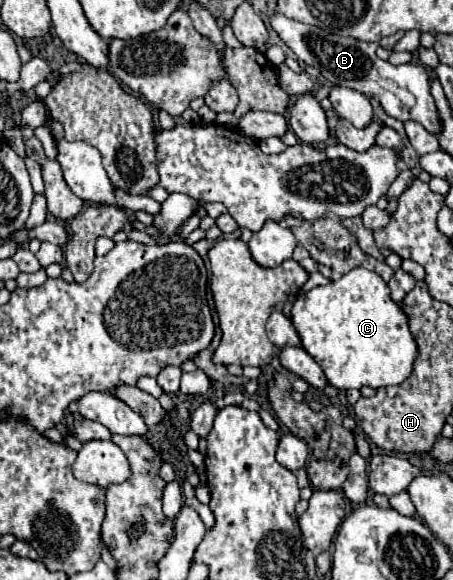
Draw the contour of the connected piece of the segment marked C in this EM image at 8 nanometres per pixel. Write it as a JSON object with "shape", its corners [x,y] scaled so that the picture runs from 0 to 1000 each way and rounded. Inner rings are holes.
{"shape":[[[781,462],[755,479],[724,486],[720,493],[702,493],[684,503],[662,507],[645,528],[640,548],[667,586],[667,600],[706,628],[720,655],[746,672],[887,662],[909,645],[909,624],[923,610],[923,600],[901,569],[901,548],[887,531],[865,521],[857,490],[830,469],[817,469],[808,462]]]}

